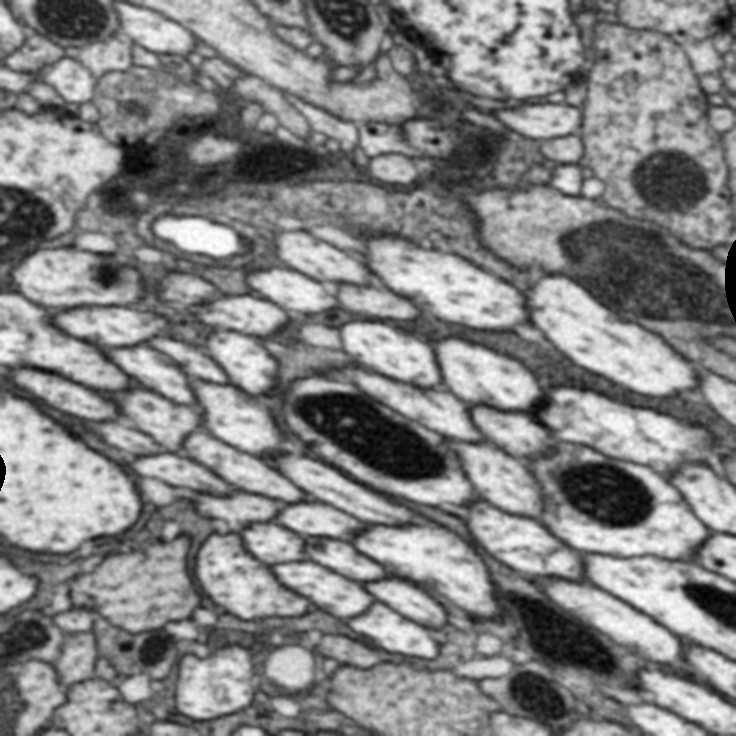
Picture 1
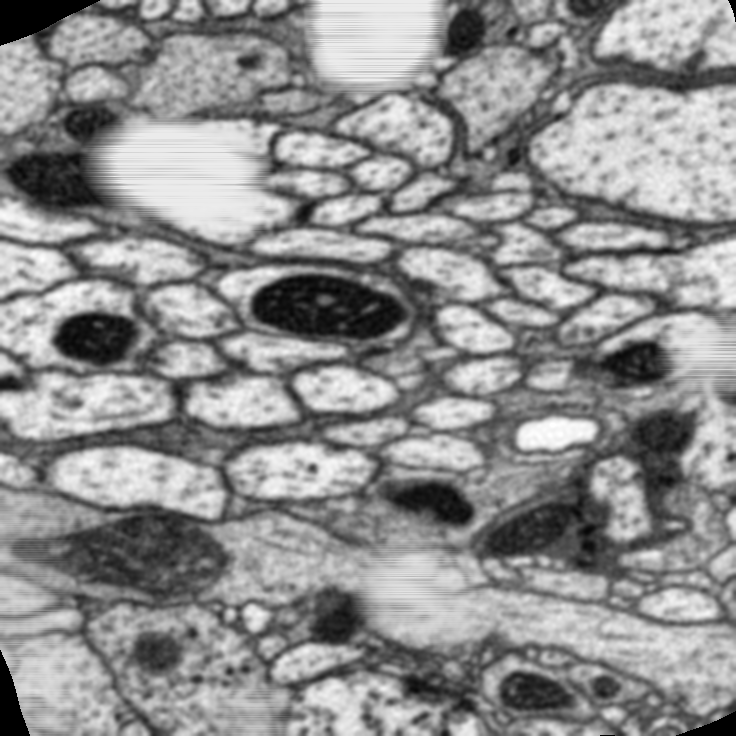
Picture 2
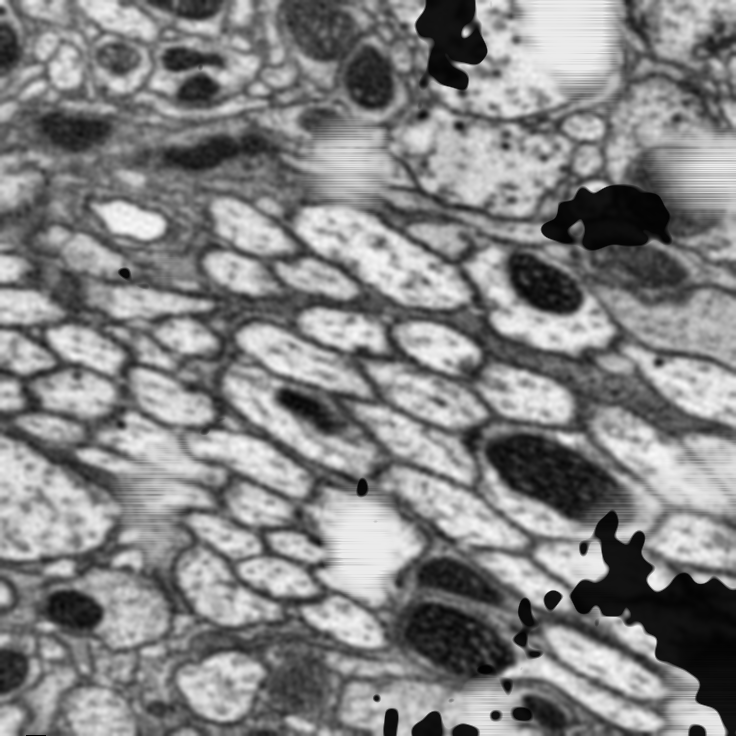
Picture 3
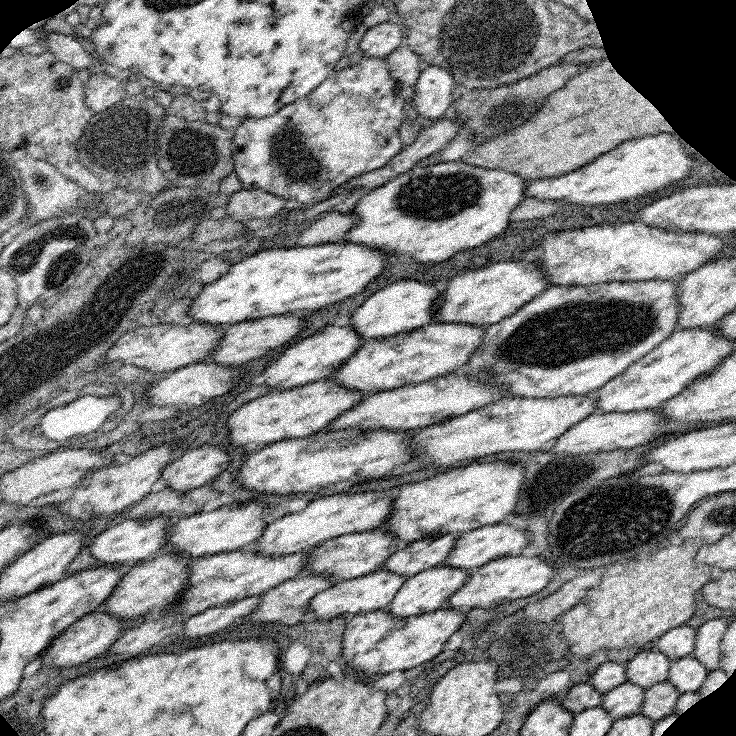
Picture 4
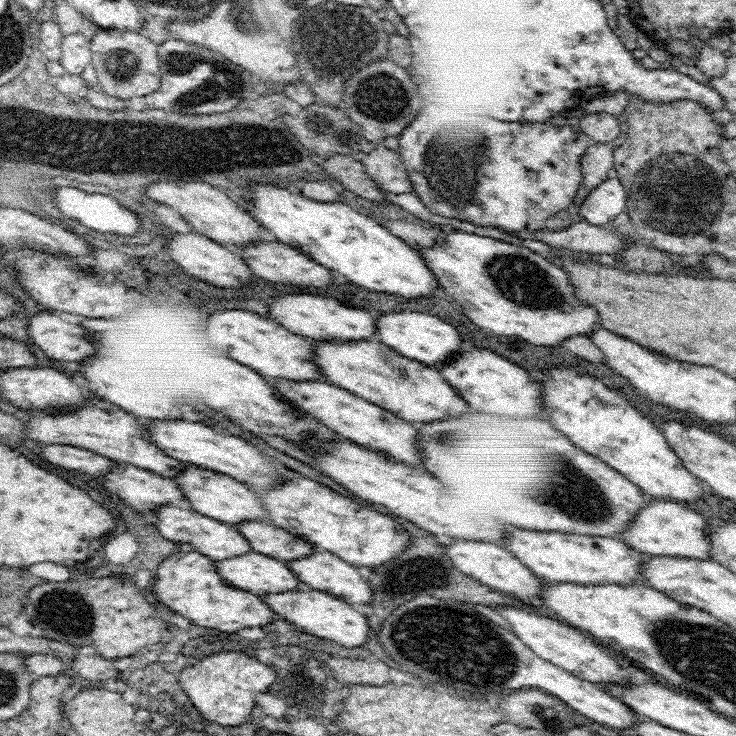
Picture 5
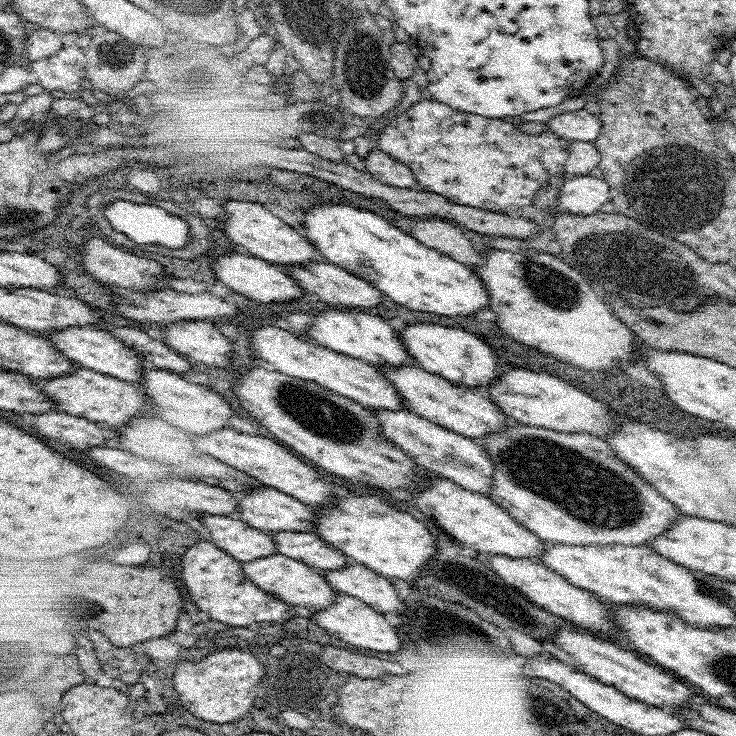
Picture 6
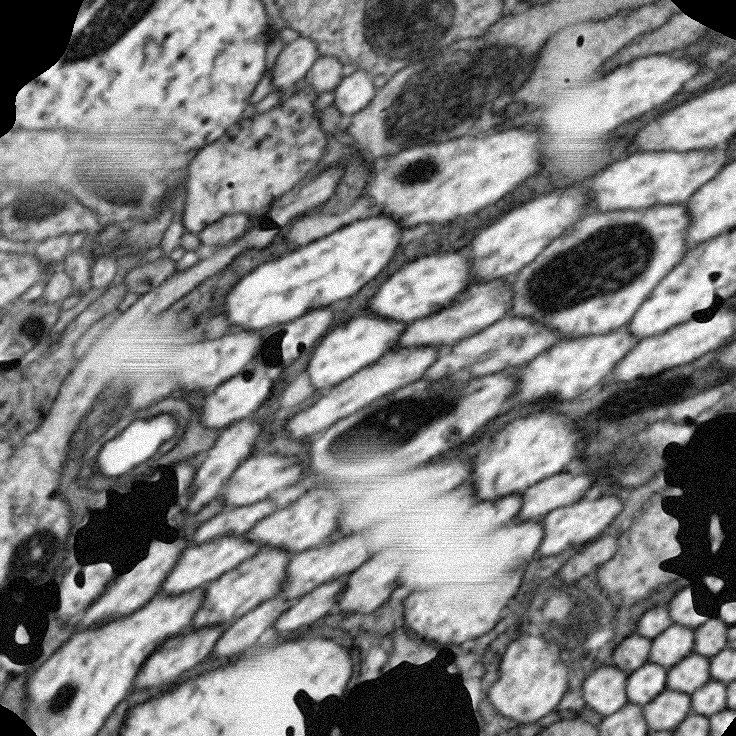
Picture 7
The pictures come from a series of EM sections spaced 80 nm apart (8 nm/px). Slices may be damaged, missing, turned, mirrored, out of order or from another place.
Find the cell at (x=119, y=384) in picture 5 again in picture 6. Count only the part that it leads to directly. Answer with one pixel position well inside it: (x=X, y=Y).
(x=198, y=409)

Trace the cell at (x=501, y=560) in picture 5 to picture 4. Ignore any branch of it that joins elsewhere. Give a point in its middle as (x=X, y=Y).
(x=599, y=432)

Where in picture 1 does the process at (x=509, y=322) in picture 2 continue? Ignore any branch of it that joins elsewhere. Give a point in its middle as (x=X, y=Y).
(x=187, y=356)

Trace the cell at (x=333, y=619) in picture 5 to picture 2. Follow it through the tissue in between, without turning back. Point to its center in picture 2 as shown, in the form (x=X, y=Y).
(x=247, y=136)

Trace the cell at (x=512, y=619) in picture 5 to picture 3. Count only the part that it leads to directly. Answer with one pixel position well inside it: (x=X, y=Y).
(x=608, y=667)

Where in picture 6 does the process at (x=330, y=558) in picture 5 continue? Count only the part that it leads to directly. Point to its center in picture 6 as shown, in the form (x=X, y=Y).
(x=359, y=582)

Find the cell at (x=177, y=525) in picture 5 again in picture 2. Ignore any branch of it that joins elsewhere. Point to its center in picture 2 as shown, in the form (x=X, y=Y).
(x=385, y=171)

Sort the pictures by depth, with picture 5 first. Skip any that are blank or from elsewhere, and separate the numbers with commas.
5, 4, 3, 6, 7, 1, 2

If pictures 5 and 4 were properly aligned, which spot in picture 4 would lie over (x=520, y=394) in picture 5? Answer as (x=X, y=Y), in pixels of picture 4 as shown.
(x=500, y=289)

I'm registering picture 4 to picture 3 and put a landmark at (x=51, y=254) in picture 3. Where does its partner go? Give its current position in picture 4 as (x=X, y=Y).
(x=53, y=488)

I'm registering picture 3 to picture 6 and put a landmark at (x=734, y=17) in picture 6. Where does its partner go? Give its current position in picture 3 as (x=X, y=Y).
(x=734, y=17)

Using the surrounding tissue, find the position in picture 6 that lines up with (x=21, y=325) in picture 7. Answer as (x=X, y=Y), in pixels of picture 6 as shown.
(x=192, y=66)

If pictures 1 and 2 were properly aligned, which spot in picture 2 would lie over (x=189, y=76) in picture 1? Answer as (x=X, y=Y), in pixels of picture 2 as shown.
(x=641, y=574)

